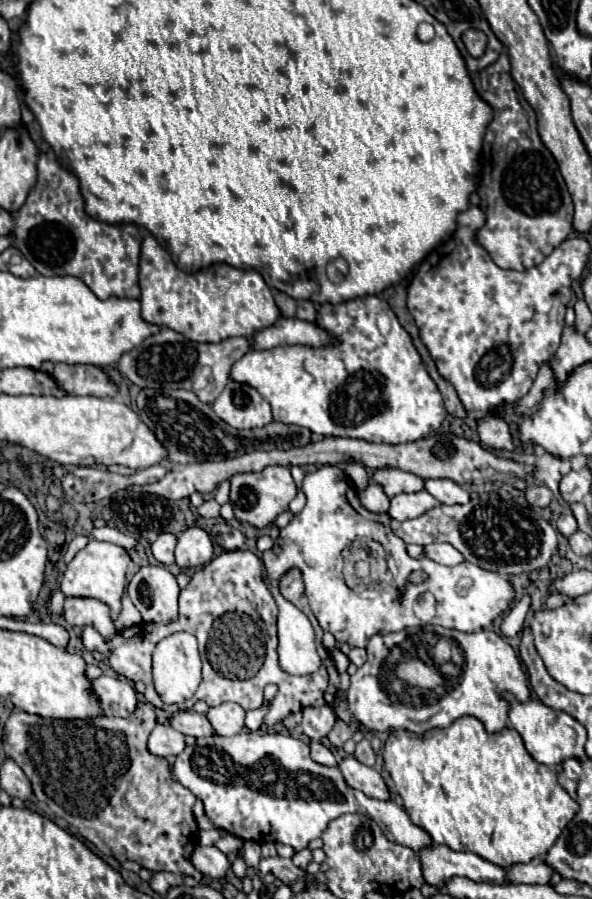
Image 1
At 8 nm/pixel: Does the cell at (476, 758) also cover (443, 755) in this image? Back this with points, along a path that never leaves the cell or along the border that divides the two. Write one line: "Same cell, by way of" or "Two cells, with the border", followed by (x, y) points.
Same cell, by way of (469, 762)

